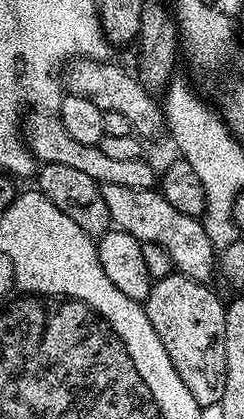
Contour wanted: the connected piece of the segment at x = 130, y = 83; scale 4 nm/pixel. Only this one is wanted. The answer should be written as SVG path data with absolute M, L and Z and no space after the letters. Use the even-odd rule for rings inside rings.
M75 59L65 68L64 83L69 94L88 97L96 105L96 109L111 111L112 113L124 113L128 121L132 121L134 135L143 141L158 139L167 134L166 112L163 104L158 103L153 94L146 90L137 74L125 71L117 67L114 61L100 59Z

